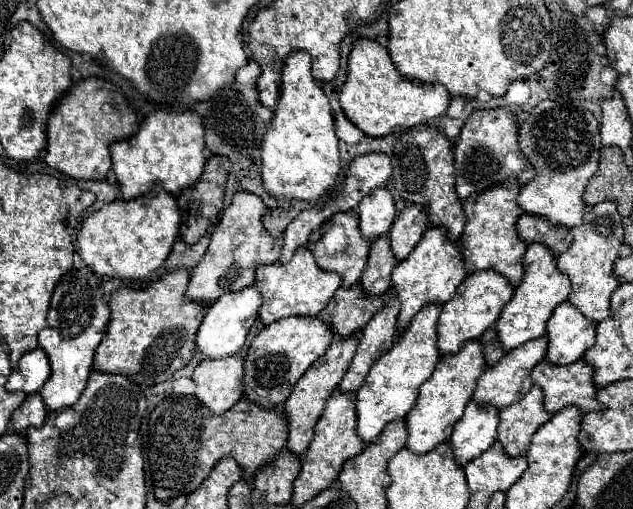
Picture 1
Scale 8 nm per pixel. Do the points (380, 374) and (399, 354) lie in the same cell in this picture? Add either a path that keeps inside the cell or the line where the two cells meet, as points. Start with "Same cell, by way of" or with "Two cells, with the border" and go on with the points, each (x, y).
Same cell, by way of (385, 372)

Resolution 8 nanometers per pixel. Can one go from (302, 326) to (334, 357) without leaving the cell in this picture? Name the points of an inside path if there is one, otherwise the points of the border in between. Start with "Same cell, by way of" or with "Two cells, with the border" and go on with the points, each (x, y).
Two cells, with the border (282, 409), (283, 404), (290, 396), (300, 377), (324, 355), (331, 342), (335, 339)

